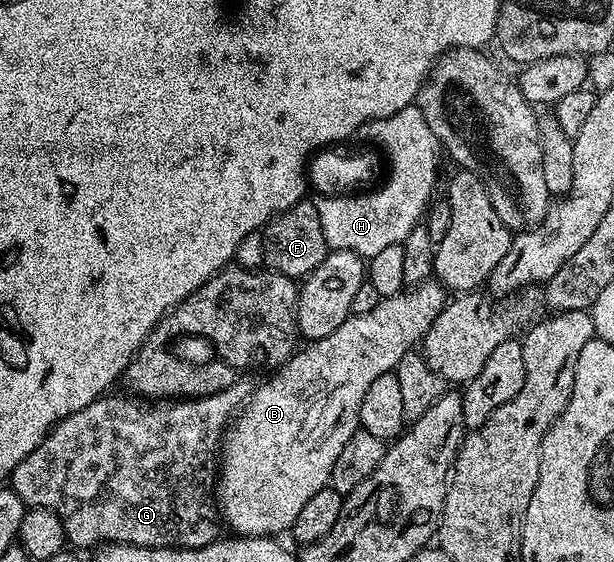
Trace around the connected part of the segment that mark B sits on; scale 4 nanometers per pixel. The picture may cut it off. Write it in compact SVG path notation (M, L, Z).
M426 281L418 283L412 288L413 291L402 293L399 295L390 295L383 297L379 301L379 305L375 305L375 309L371 309L371 313L359 313L358 315L350 315L348 319L343 321L343 325L339 325L339 329L335 329L335 333L331 333L327 337L316 340L312 345L302 346L294 351L292 357L281 364L272 372L273 375L261 388L254 390L250 394L246 404L241 408L239 414L234 418L231 426L226 430L223 436L223 442L219 452L219 482L216 484L215 491L219 496L219 511L223 516L224 522L235 530L241 537L277 537L280 531L288 532L293 526L293 522L299 513L302 512L303 505L307 501L311 501L311 497L320 490L329 487L329 478L331 477L331 469L335 465L335 457L339 457L339 453L343 450L343 445L347 445L347 441L351 441L351 437L359 429L361 418L359 417L359 409L363 405L363 396L367 394L367 388L370 387L371 381L375 381L375 377L383 377L383 373L393 371L399 365L399 361L404 355L410 354L414 350L413 347L424 340L427 329L431 329L431 325L435 321L435 317L439 317L439 313L445 308L447 302L446 288L442 287L436 281Z

